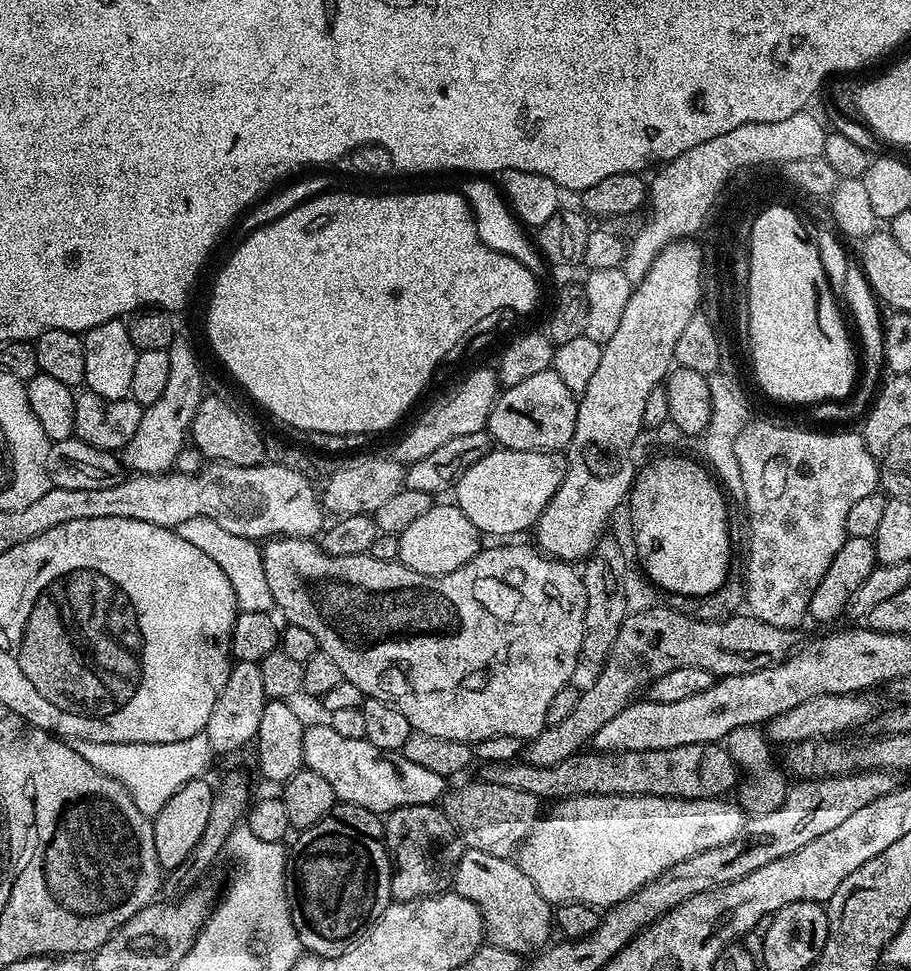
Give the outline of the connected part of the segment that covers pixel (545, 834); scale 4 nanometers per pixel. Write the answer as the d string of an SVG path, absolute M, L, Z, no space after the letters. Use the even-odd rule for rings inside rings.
M570 796L551 805L552 813L541 815L536 821L536 828L531 832L524 843L518 849L518 863L520 869L538 886L538 894L546 898L548 903L555 906L558 904L569 904L570 902L582 902L589 904L597 910L613 908L618 902L630 898L642 886L646 886L654 878L658 878L664 871L670 870L676 863L694 857L704 850L711 850L738 838L744 828L746 813L739 803L727 804L727 799L717 798L714 800L675 800L665 796Z

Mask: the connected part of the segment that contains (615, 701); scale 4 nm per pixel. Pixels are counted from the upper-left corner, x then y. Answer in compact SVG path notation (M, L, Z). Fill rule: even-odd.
M667 606L635 612L625 616L618 630L618 638L614 638L612 652L599 669L600 677L588 689L585 687L581 691L574 711L563 722L542 729L536 739L527 745L527 763L536 768L554 766L587 749L594 734L598 734L598 730L602 730L610 718L622 714L625 706L633 703L638 694L662 678L662 674L670 674L670 670L698 666L698 670L710 670L716 678L750 674L754 670L780 664L792 655L798 644L797 633L793 629L770 626L770 622L762 622L751 614L702 620L688 617Z

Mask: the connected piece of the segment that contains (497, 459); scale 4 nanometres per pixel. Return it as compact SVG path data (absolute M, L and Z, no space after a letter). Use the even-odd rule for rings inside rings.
M500 448L487 452L474 466L467 468L460 475L454 485L454 503L474 522L474 526L485 537L500 536L496 538L516 538L519 532L524 532L535 525L537 518L546 510L550 498L558 490L566 471L566 460L563 455L554 452L515 452L509 448Z

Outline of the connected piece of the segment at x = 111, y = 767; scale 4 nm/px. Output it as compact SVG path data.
M207 735L186 738L182 742L90 742L79 741L78 750L90 766L102 774L114 778L134 798L134 805L142 814L155 818L158 810L174 798L177 790L182 790L186 782L199 780L212 764L214 753Z

